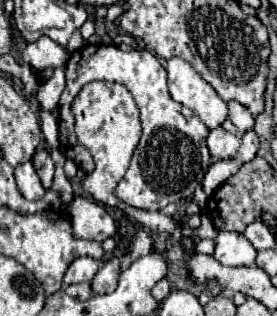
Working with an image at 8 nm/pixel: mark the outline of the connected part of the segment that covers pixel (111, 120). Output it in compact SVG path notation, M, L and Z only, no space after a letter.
M91 82L87 84L81 94L75 98L73 102L73 114L75 114L75 132L79 142L81 140L91 140L95 142L95 148L89 148L89 152L95 152L95 170L85 174L83 178L83 190L87 196L91 196L93 200L105 204L105 206L113 206L113 208L121 208L127 216L135 218L143 228L151 230L151 232L169 232L169 234L177 234L177 230L181 230L181 236L187 238L215 238L217 236L217 228L211 224L211 218L201 214L201 226L199 228L191 228L189 224L179 224L173 216L167 216L163 212L147 212L147 210L139 210L133 206L127 206L125 202L121 202L113 190L119 184L119 180L125 176L129 162L133 158L133 152L139 144L141 138L141 122L139 122L139 108L133 100L133 96L129 94L129 90L121 84L115 82Z

